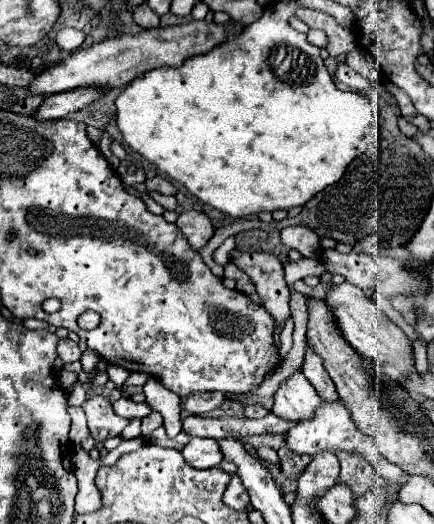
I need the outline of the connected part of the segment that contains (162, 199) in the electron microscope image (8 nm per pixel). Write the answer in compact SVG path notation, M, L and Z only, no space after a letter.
M147 190L147 194L149 194L155 202L159 202L161 206L165 206L165 210L173 210L173 208L177 206L175 196L165 196L165 194L159 194L157 190Z

